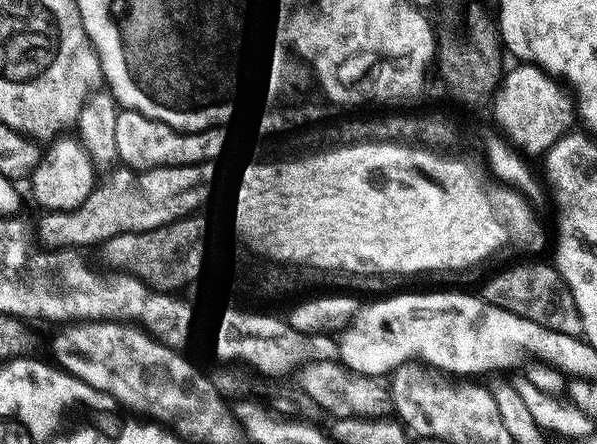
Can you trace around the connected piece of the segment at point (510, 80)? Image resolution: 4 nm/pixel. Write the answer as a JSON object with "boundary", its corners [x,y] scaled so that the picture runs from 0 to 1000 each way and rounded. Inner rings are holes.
{"boundary":[[[873,140],[864,149],[868,153],[856,155],[838,182],[822,245],[839,306],[868,345],[905,354],[928,331],[926,322],[945,302],[946,286],[963,270],[963,248],[955,218],[940,209],[931,178],[921,176],[896,144]]]}

